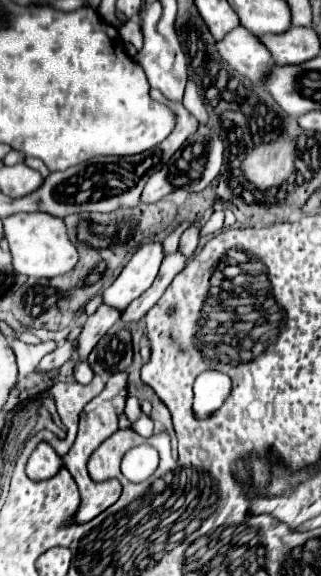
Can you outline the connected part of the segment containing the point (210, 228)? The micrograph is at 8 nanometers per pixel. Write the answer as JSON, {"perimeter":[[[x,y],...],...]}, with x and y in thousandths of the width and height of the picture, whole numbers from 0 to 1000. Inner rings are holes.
{"perimeter":[[[667,366],[642,389],[623,398],[623,411],[676,405],[698,387],[698,366]]]}

